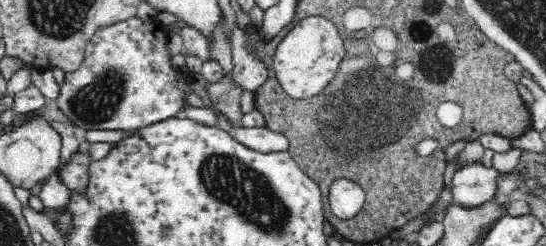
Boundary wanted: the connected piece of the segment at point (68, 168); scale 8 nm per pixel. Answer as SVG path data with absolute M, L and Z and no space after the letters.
M77 151L67 160L60 160L57 164L55 176L69 190L73 199L89 203L92 168L95 164L95 160L91 158L91 152Z

